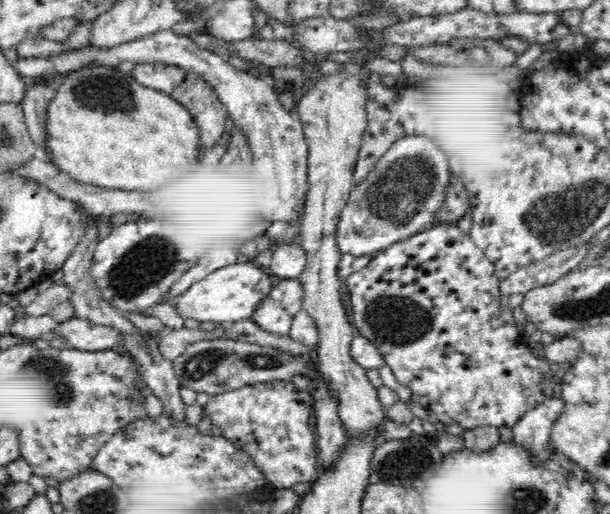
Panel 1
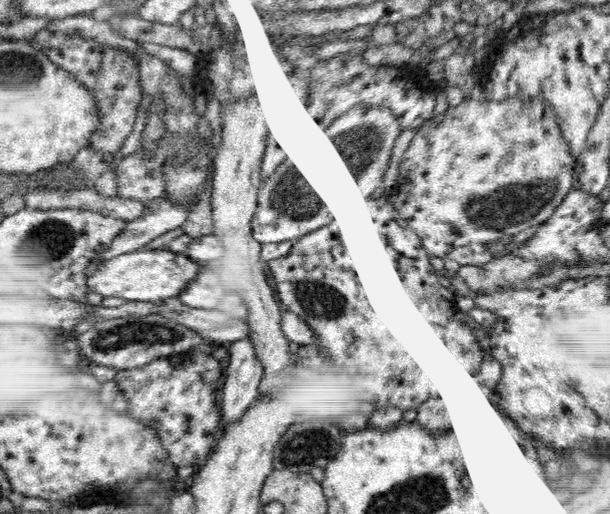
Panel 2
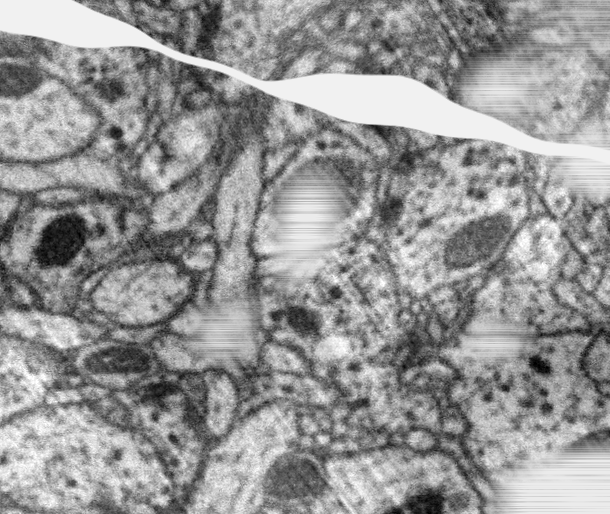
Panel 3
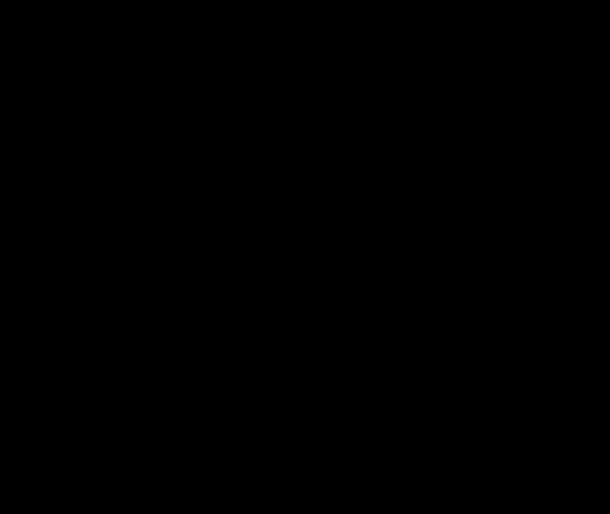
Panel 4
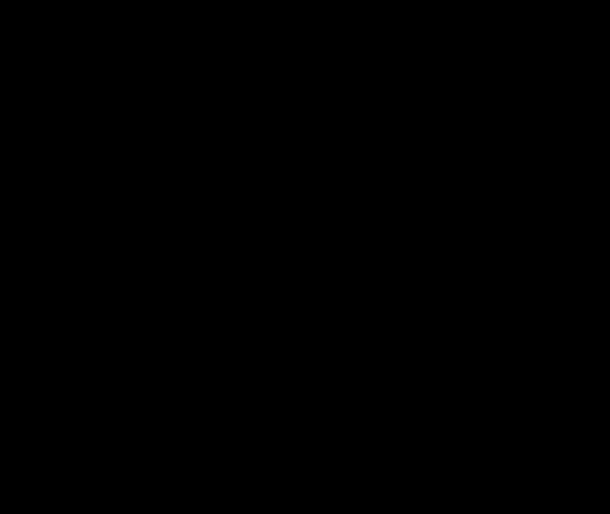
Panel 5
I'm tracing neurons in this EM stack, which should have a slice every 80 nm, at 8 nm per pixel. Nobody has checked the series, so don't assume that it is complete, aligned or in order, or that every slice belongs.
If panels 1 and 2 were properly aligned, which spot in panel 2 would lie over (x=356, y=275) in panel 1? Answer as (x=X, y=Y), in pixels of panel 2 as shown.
(x=272, y=260)

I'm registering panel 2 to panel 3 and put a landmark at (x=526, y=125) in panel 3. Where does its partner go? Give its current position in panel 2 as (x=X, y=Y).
(x=555, y=96)

